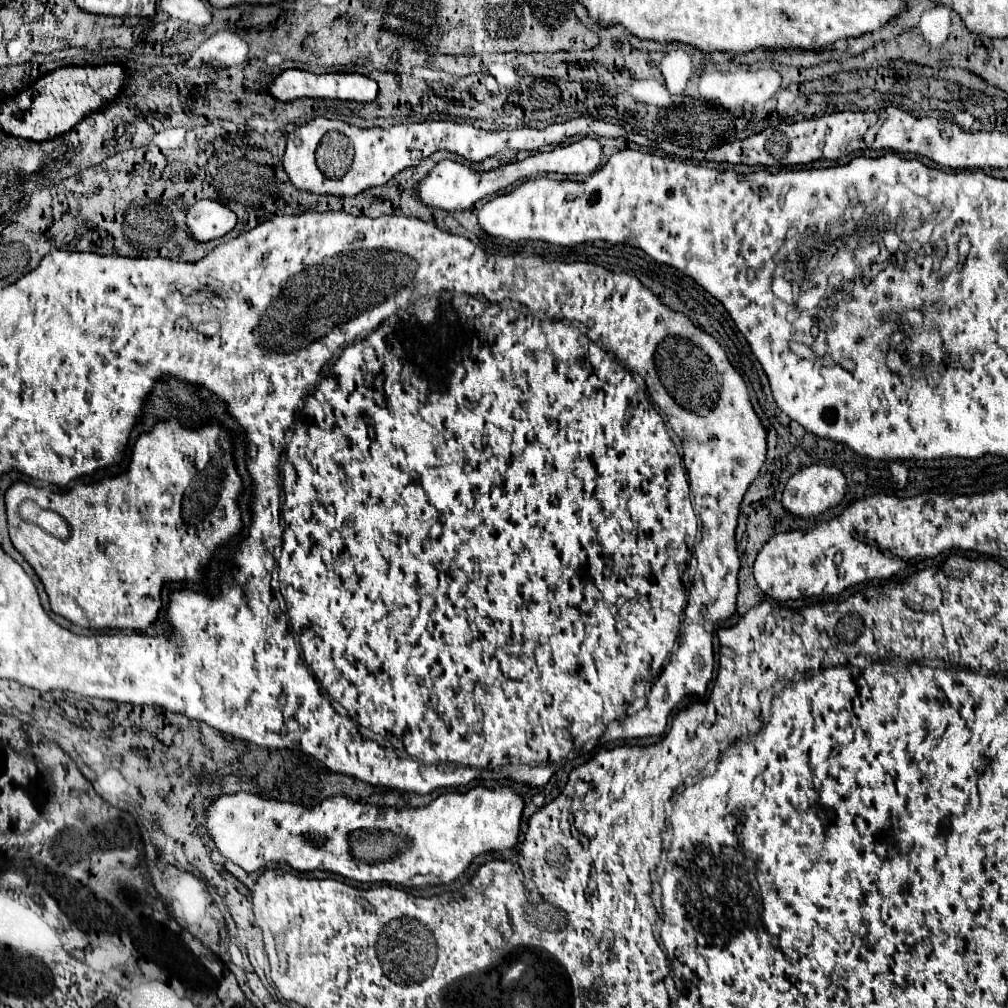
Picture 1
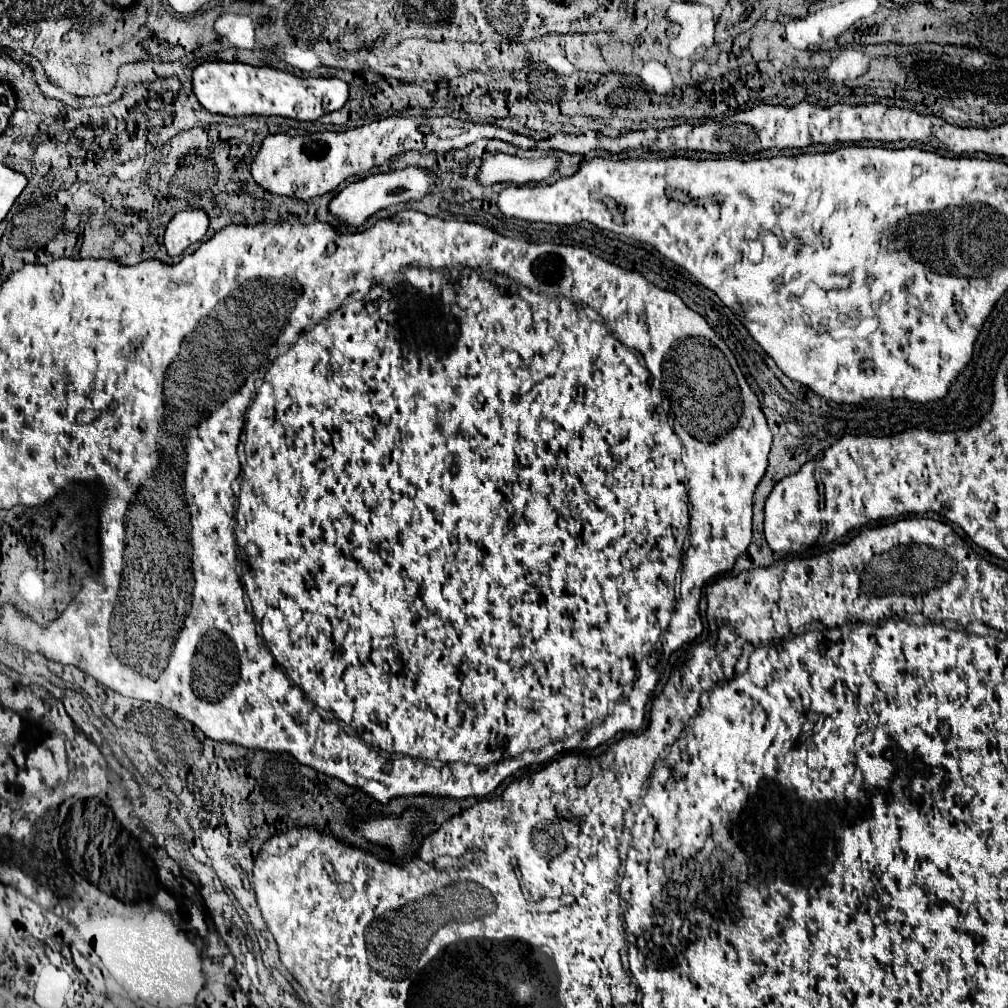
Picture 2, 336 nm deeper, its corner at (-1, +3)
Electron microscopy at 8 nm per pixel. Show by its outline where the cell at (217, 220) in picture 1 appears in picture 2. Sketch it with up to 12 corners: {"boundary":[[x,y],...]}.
{"boundary":[[201,210],[177,212],[165,230],[169,256],[183,254],[209,228]]}

